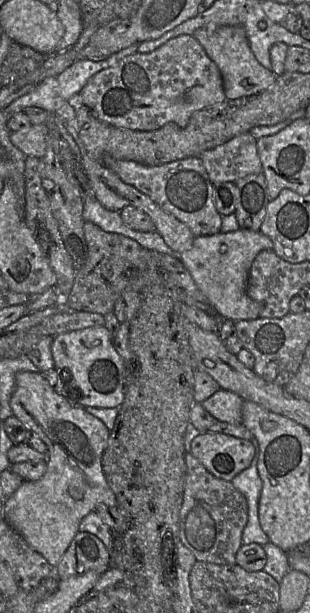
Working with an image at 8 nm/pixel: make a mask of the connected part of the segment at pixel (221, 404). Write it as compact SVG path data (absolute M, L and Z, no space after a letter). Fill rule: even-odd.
M219 389L201 404L218 421L242 424L243 402L236 393Z

